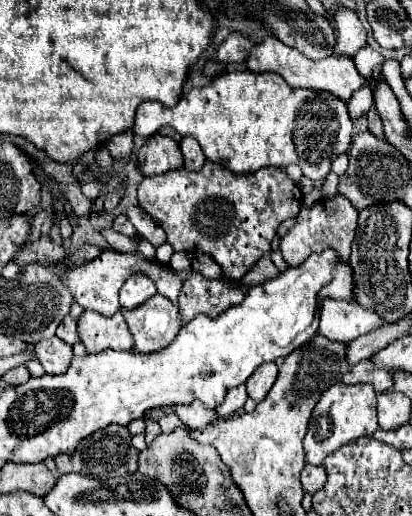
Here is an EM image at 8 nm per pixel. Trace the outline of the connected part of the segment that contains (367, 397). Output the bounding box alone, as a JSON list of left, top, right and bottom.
[304,383,378,465]

